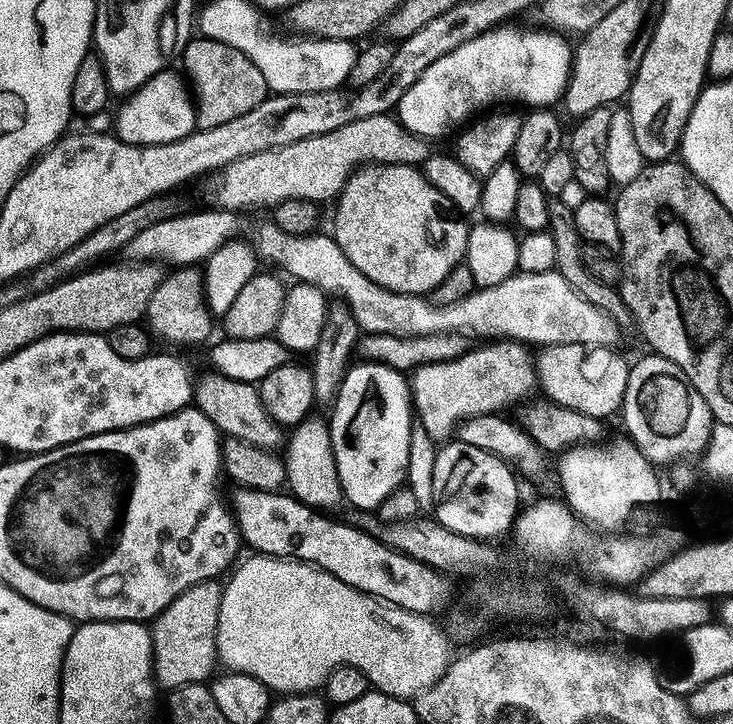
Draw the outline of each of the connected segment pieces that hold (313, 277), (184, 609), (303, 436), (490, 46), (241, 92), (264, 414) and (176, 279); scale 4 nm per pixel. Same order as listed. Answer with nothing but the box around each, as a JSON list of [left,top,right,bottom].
[[250,222,620,346],[151,579,223,690],[282,414,342,510],[398,26,573,140],[183,39,270,129],[195,370,286,449],[146,266,214,344]]

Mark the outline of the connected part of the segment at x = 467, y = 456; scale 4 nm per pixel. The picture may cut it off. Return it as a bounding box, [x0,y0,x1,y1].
[433,438,522,542]

